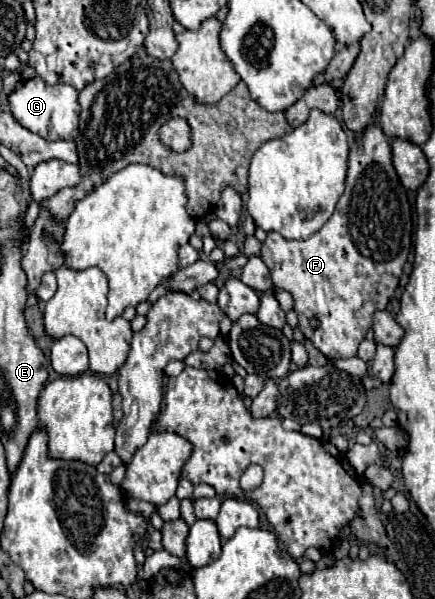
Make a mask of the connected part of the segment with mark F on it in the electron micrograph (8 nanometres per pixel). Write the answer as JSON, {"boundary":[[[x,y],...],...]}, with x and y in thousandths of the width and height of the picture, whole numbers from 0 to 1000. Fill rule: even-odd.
{"boundary":[[[862,204],[830,227],[821,227],[816,240],[807,244],[793,321],[752,374],[692,404],[655,401],[646,391],[618,387],[600,414],[600,431],[623,447],[628,481],[660,484],[674,494],[674,518],[687,528],[687,548],[697,561],[756,598],[811,598],[821,594],[825,571],[839,564],[857,541],[857,524],[867,518],[885,518],[908,481],[917,477],[917,457],[945,417],[945,384],[949,371],[936,321],[908,290],[894,230]],[[720,528],[729,528],[738,538],[729,551],[715,551],[710,544],[710,534]]]}

